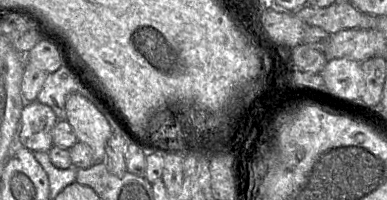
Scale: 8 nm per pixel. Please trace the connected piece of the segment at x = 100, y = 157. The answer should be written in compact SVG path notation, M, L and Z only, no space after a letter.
M78 93L69 94L65 101L67 121L77 140L92 150L95 163L104 161L105 146L112 128L99 109L89 99Z

